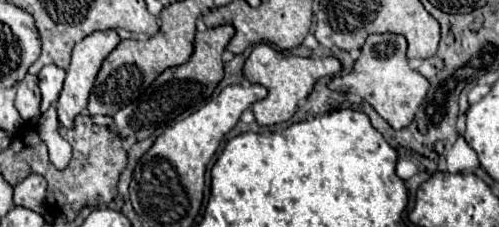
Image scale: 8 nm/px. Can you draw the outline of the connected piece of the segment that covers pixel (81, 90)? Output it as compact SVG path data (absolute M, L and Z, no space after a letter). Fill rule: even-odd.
M103 30L103 32L93 32L87 38L83 38L81 42L77 42L73 46L73 58L71 58L71 66L67 68L67 78L65 78L65 86L61 90L59 102L57 102L57 112L59 112L59 122L65 128L73 128L73 120L77 114L81 114L89 102L89 94L93 88L93 82L97 78L97 72L101 70L103 60L117 48L117 44L121 42L121 38L117 36L115 30Z

